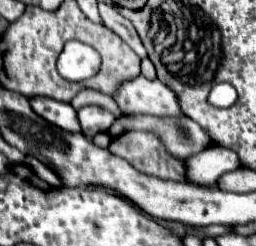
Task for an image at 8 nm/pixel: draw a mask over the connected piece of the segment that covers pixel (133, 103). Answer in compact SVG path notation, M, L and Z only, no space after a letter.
M145 76L123 82L113 100L125 114L155 114L155 116L181 116L175 94L159 80L147 80Z

